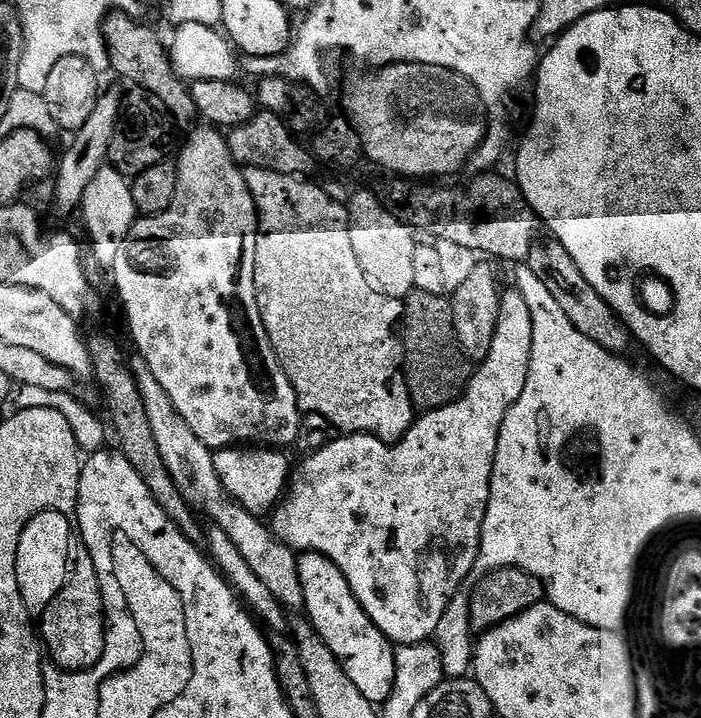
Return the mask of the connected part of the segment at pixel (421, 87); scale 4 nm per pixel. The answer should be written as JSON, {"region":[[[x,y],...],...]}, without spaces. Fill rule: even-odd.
{"region":[[[388,64],[384,68],[356,72],[344,84],[344,112],[343,115],[350,121],[350,127],[365,157],[368,156],[380,168],[389,168],[392,172],[401,172],[404,178],[440,178],[436,176],[448,176],[456,172],[464,164],[464,159],[471,154],[475,148],[479,149],[486,139],[486,119],[484,120],[485,105],[481,97],[476,95],[476,87],[466,78],[462,78],[449,68],[439,68],[433,64]]]}

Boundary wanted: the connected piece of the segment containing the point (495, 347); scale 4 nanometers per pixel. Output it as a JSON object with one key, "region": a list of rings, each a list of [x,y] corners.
{"region":[[[519,290],[511,291],[505,291],[501,295],[498,326],[494,330],[494,343],[490,346],[490,354],[486,354],[486,358],[479,361],[478,367],[473,371],[472,381],[469,382],[468,389],[464,391],[463,396],[456,403],[433,412],[423,413],[413,423],[412,429],[394,444],[387,445],[376,436],[365,436],[363,434],[344,434],[339,437],[341,440],[329,439],[323,448],[315,449],[311,453],[312,457],[301,466],[300,472],[293,474],[292,489],[288,492],[288,501],[285,502],[284,508],[278,509],[273,514],[272,520],[270,519],[272,531],[289,548],[299,550],[301,553],[317,552],[333,560],[338,566],[338,570],[342,570],[346,582],[350,582],[350,590],[354,590],[354,598],[358,598],[362,610],[366,610],[366,614],[372,619],[374,626],[378,626],[380,633],[396,646],[425,643],[429,638],[435,637],[438,622],[442,622],[442,614],[445,609],[440,606],[436,608],[434,593],[424,592],[424,568],[428,568],[430,575],[436,576],[438,583],[444,584],[448,580],[449,586],[456,588],[468,575],[473,575],[476,567],[480,539],[482,538],[482,526],[490,502],[490,482],[492,481],[500,427],[508,409],[516,405],[522,390],[526,390],[526,378],[530,374],[530,354],[532,353],[534,326],[530,322],[530,309],[526,306],[526,298],[522,298]]]}

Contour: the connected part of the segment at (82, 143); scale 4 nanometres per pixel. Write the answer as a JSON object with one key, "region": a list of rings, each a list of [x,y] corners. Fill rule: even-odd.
{"region":[[[101,91],[98,102],[94,106],[94,114],[86,126],[82,126],[71,137],[72,145],[64,152],[64,158],[55,165],[56,174],[56,204],[64,212],[72,212],[84,203],[84,191],[90,182],[94,182],[94,174],[105,167],[108,160],[108,148],[112,145],[112,135],[119,124],[122,115],[120,109],[120,96],[116,92]],[[60,164],[60,165],[59,165]]]}

